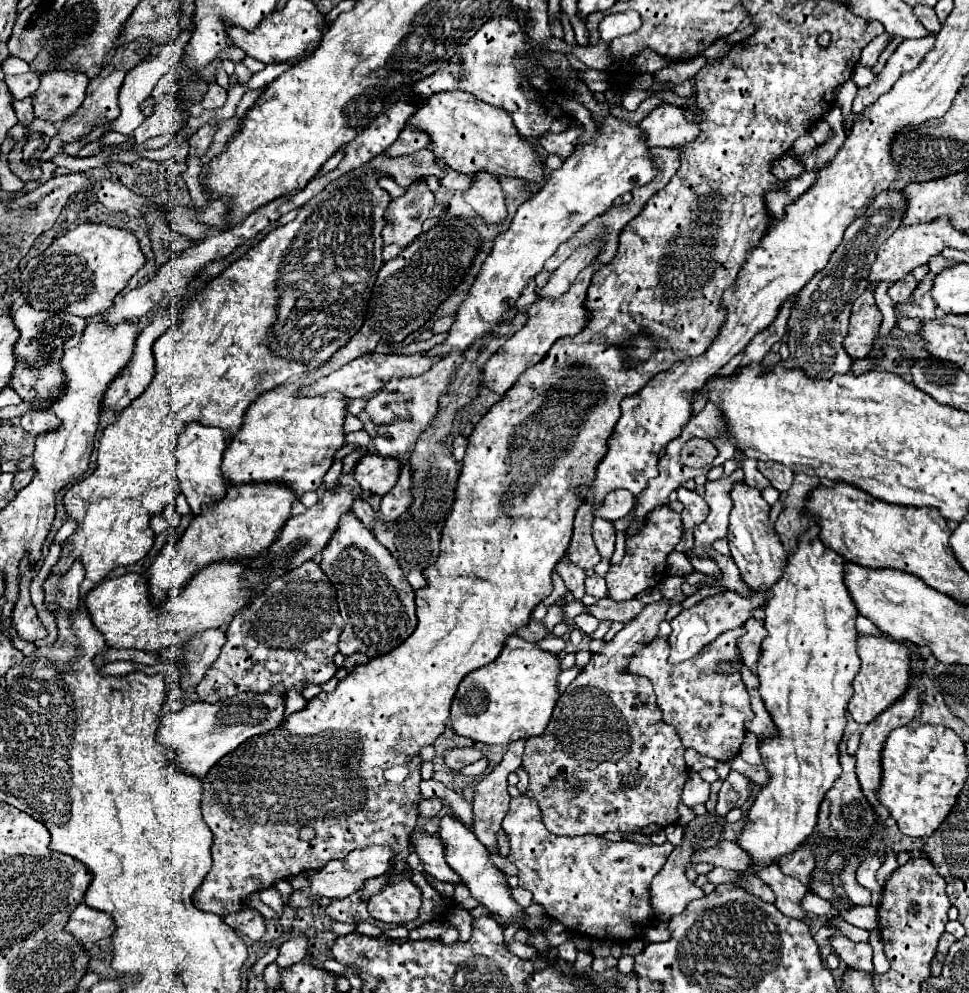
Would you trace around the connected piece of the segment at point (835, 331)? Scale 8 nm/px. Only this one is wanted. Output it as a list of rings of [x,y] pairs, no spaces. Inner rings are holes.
[[[881,192],[873,204],[865,210],[863,216],[859,216],[847,230],[845,236],[839,244],[839,248],[831,254],[831,260],[827,262],[827,266],[817,272],[799,292],[797,292],[797,302],[793,306],[791,312],[791,320],[789,320],[789,352],[791,356],[785,360],[785,368],[803,368],[805,372],[809,372],[809,376],[817,376],[817,378],[829,378],[835,374],[845,374],[851,368],[851,356],[845,352],[843,348],[843,340],[847,336],[847,326],[849,326],[849,314],[851,314],[851,304],[853,300],[857,300],[857,296],[861,296],[861,292],[865,292],[865,288],[869,286],[867,276],[869,276],[869,264],[873,264],[875,260],[875,252],[881,246],[883,240],[887,240],[899,226],[901,226],[901,216],[905,210],[905,198],[901,196],[901,192]]]

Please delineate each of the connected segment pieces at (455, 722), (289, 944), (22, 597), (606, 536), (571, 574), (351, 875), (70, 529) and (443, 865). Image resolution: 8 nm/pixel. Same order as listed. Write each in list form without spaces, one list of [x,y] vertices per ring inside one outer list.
[[[509,636],[501,654],[491,664],[469,672],[461,680],[449,716],[455,734],[483,744],[511,744],[519,738],[539,736],[559,698],[557,676],[559,660],[555,654],[519,636]]]
[[[297,934],[291,940],[283,942],[279,946],[279,956],[277,956],[279,968],[287,968],[289,964],[301,962],[303,956],[307,956],[307,948],[309,948],[309,938],[305,934]]]
[[[27,560],[21,562],[21,582],[19,582],[19,598],[13,608],[13,626],[19,638],[23,638],[25,642],[37,642],[47,636],[47,630],[37,618],[37,610],[29,598],[29,584],[33,576],[35,572],[29,568],[29,562]]]
[[[595,518],[593,522],[593,540],[603,560],[609,560],[615,550],[615,528],[607,520]]]
[[[563,558],[561,564],[555,568],[557,574],[563,578],[569,592],[575,596],[575,600],[581,600],[585,596],[585,570],[569,566],[569,562]]]
[[[361,848],[361,850],[353,850],[345,860],[327,862],[321,870],[313,872],[309,876],[309,886],[293,890],[293,894],[289,896],[289,906],[295,910],[309,908],[309,906],[313,906],[313,902],[311,902],[313,896],[315,898],[345,898],[345,896],[357,892],[365,884],[365,880],[385,874],[391,866],[391,856],[393,854],[387,848]]]
[[[73,518],[65,520],[63,526],[61,526],[61,528],[57,530],[57,534],[55,534],[55,542],[63,542],[63,540],[67,540],[67,538],[75,532],[75,528],[77,528],[77,522],[75,522]]]
[[[413,832],[411,834],[411,846],[413,846],[415,854],[419,856],[427,874],[431,874],[437,880],[451,882],[451,884],[461,882],[457,872],[453,872],[449,868],[449,864],[445,862],[445,854],[443,854],[445,848],[443,848],[439,836],[427,834],[427,832]]]

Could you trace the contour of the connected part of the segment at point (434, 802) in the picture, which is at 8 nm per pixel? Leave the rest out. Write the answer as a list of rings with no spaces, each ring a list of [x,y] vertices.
[[[423,798],[417,808],[419,808],[421,818],[431,818],[443,808],[443,802],[439,798]]]

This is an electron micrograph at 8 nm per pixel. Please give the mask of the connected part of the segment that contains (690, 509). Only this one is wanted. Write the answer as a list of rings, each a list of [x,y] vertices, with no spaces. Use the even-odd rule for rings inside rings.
[[[685,486],[677,488],[677,498],[679,502],[683,502],[685,510],[681,512],[681,520],[683,520],[683,530],[693,530],[697,524],[701,524],[701,520],[705,520],[709,508],[705,504],[705,500],[695,492],[695,490],[687,490]]]

